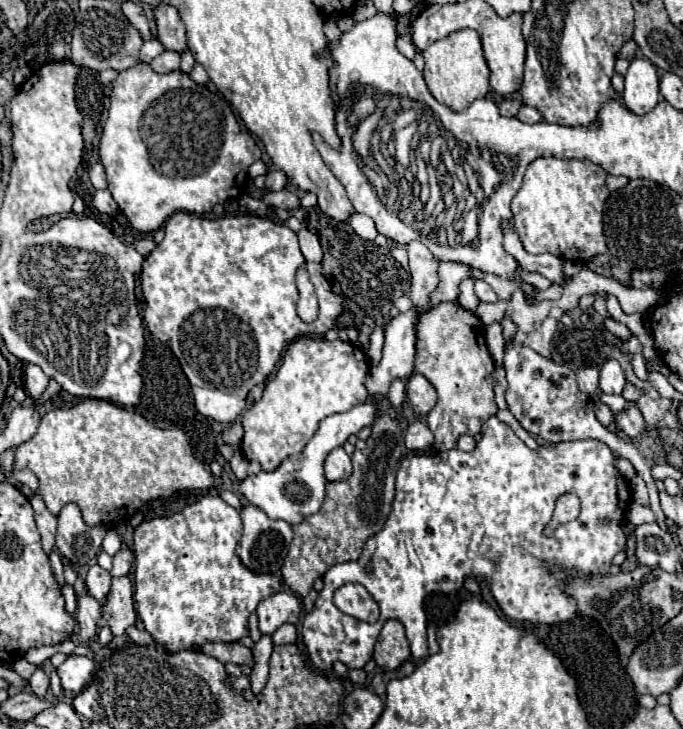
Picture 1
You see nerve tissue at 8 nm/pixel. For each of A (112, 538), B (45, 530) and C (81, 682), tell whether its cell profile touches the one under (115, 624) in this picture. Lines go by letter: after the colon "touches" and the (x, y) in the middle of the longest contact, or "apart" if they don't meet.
A: apart
B: apart
C: apart

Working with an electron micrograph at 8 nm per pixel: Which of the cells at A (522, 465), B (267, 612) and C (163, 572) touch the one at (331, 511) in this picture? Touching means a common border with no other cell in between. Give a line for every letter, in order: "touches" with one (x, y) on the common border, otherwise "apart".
A: touches (380, 530)
B: touches (292, 592)
C: touches (281, 581)

